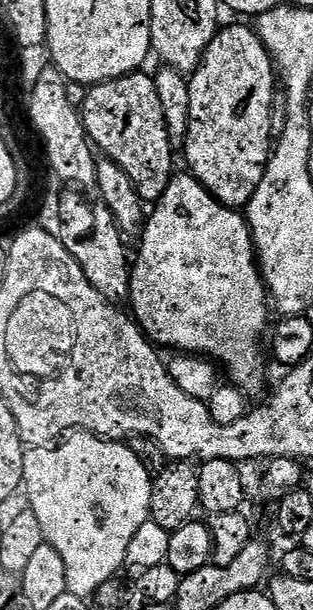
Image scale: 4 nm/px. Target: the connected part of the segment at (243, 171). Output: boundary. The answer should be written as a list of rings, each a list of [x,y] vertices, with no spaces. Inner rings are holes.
[[[253,26],[250,27],[226,27],[215,34],[214,39],[208,46],[206,52],[202,54],[202,60],[198,63],[198,68],[189,76],[188,82],[190,85],[190,120],[186,126],[186,142],[184,150],[186,150],[186,163],[189,174],[200,181],[200,185],[204,188],[211,197],[219,199],[226,207],[235,209],[245,208],[250,202],[252,193],[256,191],[262,177],[266,162],[270,159],[272,150],[272,135],[270,139],[270,118],[274,115],[274,83],[276,87],[276,68],[274,60],[270,58],[266,52],[266,46],[262,44],[258,37],[258,32]]]

